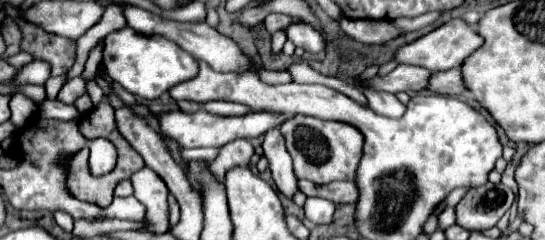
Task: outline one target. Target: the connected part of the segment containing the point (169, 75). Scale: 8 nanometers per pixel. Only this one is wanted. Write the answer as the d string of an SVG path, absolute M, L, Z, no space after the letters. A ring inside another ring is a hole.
M128 26L108 34L102 52L104 52L102 64L108 76L130 94L144 100L158 98L160 94L168 92L172 86L196 76L198 70L198 62L174 42L166 40L164 36L142 36Z

